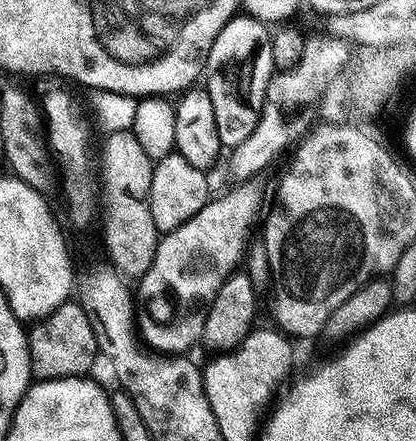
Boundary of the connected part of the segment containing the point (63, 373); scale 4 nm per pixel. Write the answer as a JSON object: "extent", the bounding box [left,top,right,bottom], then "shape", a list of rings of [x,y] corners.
{"extent":[28,301,99,380],"shape":[[[66,301],[60,303],[47,317],[36,320],[28,328],[29,336],[29,369],[38,380],[43,379],[66,379],[76,375],[85,377],[90,374],[93,362],[99,359],[99,348],[97,345],[97,330],[93,322],[89,320],[89,314],[77,301]]]}

